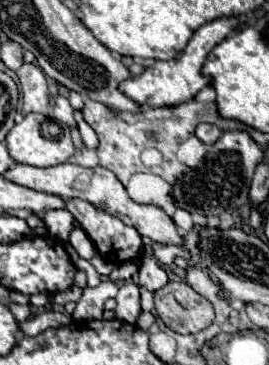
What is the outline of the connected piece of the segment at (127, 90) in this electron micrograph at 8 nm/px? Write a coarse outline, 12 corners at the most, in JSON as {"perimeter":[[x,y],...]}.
{"perimeter":[[203,24],[177,60],[157,60],[119,90],[139,106],[177,106],[205,88],[205,56],[237,26]]}

